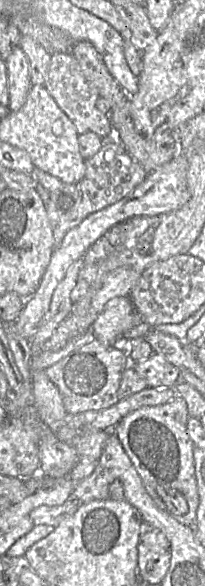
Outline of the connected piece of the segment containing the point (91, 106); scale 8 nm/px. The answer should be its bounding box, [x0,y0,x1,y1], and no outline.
[44,52,114,138]

